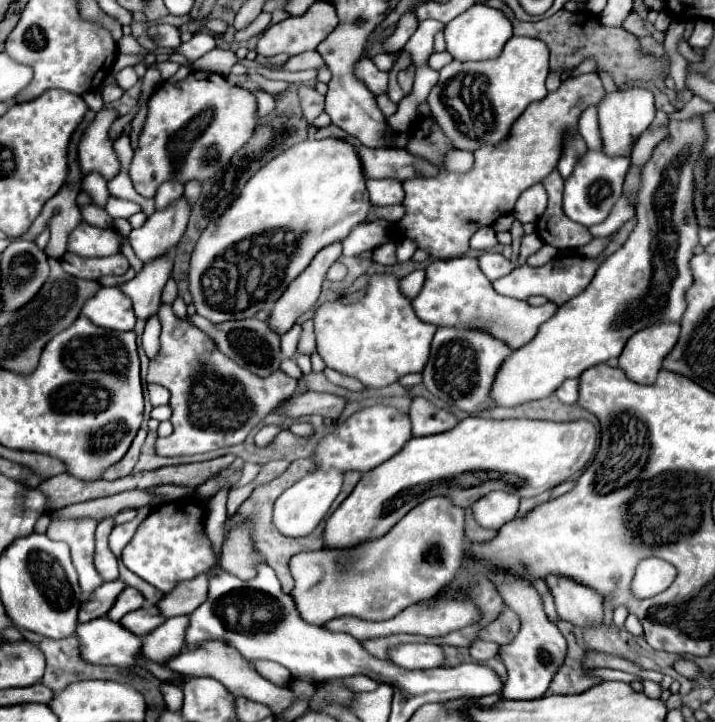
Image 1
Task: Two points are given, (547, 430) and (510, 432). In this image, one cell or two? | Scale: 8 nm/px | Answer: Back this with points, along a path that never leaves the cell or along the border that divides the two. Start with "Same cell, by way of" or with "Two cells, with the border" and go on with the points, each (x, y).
Same cell, by way of (529, 431)

